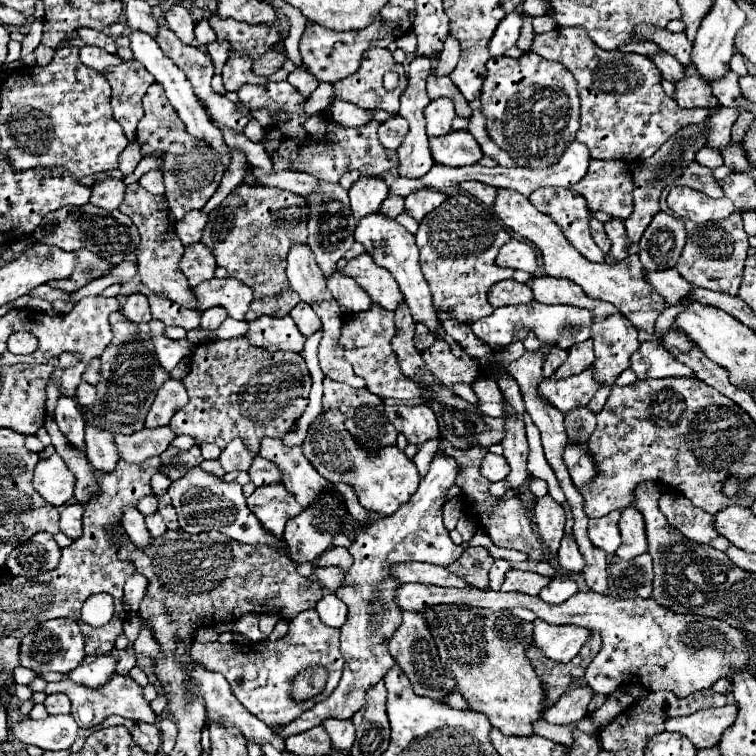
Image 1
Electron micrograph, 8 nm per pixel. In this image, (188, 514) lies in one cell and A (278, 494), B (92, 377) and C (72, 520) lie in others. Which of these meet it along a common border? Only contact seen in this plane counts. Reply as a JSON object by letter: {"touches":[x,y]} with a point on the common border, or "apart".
{"A":{"touches":[260,521]},"B":"apart","C":"apart"}

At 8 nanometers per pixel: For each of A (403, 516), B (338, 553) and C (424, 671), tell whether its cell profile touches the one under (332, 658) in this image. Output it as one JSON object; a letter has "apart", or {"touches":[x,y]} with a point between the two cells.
{"A":{"touches":[329,694]},"B":"apart","C":"apart"}

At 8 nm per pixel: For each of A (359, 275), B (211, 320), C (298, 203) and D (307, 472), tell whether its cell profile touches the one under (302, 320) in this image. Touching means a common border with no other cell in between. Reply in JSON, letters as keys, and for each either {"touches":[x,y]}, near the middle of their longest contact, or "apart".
{"A":"apart","B":"apart","C":{"touches":[293,306]},"D":"apart"}

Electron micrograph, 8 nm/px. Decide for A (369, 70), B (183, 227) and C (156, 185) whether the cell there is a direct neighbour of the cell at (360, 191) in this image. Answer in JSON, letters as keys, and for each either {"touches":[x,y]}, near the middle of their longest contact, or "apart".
{"A":"apart","B":"apart","C":"apart"}

